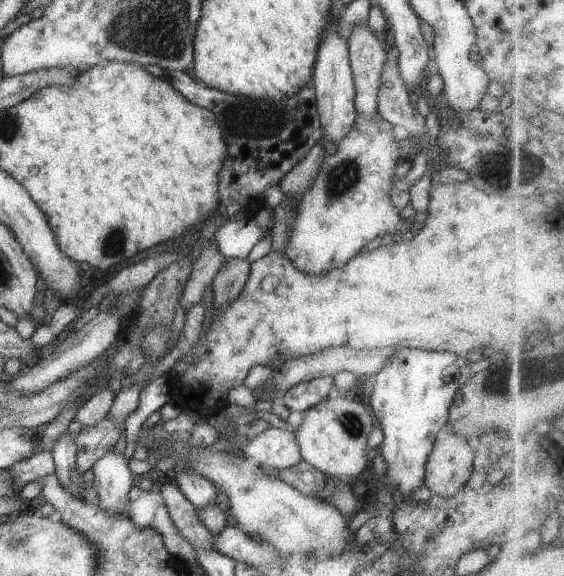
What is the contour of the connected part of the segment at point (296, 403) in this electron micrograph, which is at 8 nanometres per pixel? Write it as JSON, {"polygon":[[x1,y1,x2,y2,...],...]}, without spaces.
{"polygon":[[322,376,307,382,297,383,284,394,283,405,292,412,305,412,321,399,332,394,333,385,332,376]]}

